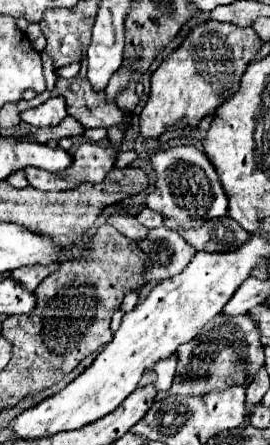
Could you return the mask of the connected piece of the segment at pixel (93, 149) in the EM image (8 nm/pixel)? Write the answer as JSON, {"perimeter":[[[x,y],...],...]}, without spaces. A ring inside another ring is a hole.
{"perimeter":[[[119,131],[109,133],[109,147],[101,147],[97,143],[83,143],[73,153],[73,161],[67,169],[59,173],[43,171],[39,167],[27,167],[25,175],[31,187],[41,191],[67,191],[85,181],[99,183],[113,169],[115,159],[119,155],[121,137]]]}

